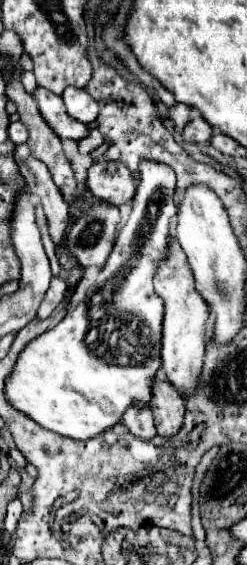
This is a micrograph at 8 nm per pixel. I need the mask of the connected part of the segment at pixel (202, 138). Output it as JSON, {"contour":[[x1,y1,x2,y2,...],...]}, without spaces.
{"contour":[[196,116,186,124,182,136,186,142,194,142,194,144,208,142,212,138,212,126,202,116]]}

